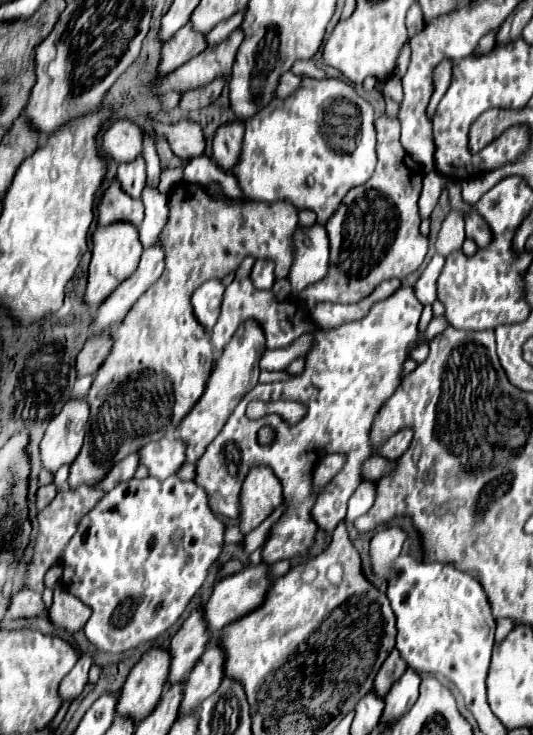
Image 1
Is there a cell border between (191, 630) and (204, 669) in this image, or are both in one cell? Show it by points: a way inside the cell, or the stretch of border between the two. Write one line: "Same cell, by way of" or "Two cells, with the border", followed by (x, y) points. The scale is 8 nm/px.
Two cells, with the border (183, 684), (186, 682), (188, 675), (193, 671), (198, 659), (201, 659), (207, 644), (210, 643)

